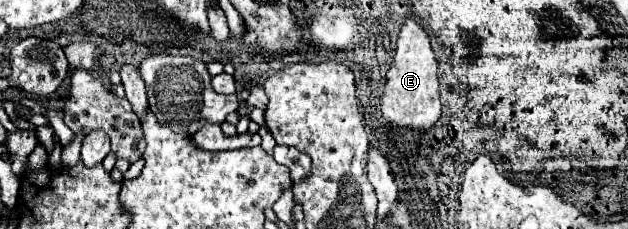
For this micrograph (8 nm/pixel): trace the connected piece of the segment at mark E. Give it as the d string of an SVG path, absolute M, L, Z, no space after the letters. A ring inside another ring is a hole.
M415 20L403 22L399 38L397 38L397 50L387 70L387 84L385 76L385 88L365 88L369 91L371 89L381 93L381 112L387 122L397 124L397 126L407 126L419 132L427 132L437 124L437 120L441 118L437 60L431 50L429 36L425 34L421 24L417 24Z

